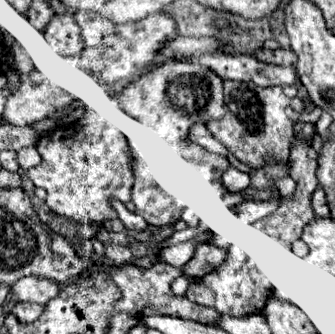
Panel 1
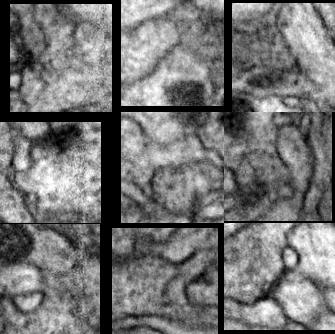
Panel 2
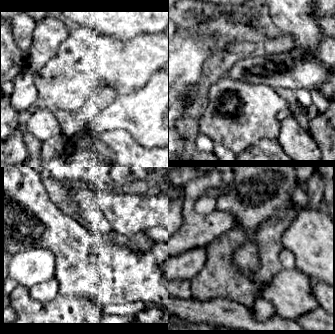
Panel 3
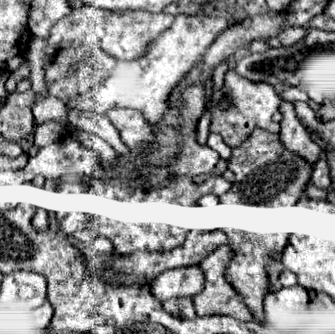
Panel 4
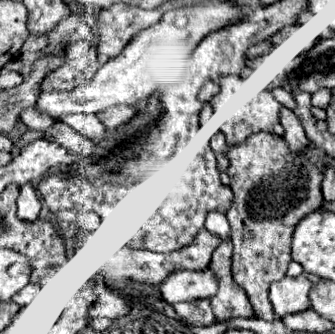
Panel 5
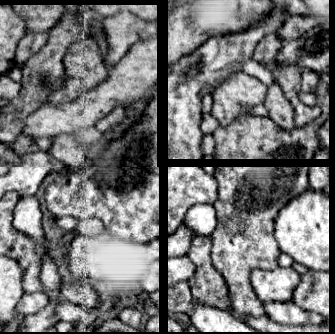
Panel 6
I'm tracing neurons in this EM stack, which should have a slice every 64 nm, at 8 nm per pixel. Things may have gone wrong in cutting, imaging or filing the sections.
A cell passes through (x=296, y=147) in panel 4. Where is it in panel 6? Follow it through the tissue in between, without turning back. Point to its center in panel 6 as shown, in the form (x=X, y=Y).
(x=281, y=110)

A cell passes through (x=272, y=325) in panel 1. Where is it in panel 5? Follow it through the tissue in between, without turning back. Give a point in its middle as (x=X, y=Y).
(x=289, y=296)

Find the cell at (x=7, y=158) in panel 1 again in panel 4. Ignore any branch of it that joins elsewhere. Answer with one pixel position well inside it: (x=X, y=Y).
(x=16, y=120)

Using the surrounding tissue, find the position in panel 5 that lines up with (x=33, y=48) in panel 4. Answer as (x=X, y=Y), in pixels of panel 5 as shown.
(x=26, y=54)

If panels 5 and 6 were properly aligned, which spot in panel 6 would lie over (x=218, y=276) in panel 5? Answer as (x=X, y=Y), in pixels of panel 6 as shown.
(x=198, y=262)

